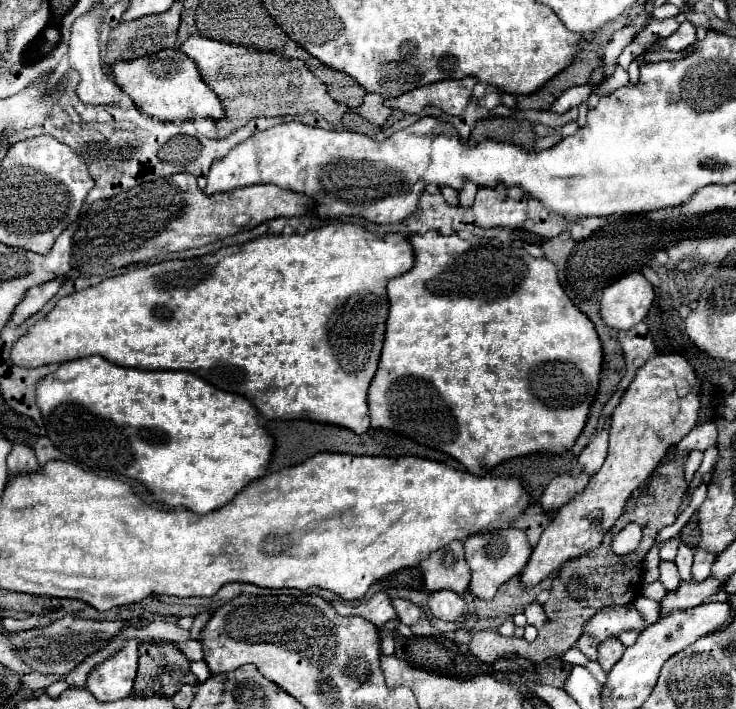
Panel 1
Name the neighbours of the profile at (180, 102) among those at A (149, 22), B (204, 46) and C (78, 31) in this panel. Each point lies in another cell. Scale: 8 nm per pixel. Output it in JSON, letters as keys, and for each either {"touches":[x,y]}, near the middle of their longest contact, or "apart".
{"A":{"touches":[142,56]},"B":{"touches":[205,82]},"C":{"touches":[117,85]}}

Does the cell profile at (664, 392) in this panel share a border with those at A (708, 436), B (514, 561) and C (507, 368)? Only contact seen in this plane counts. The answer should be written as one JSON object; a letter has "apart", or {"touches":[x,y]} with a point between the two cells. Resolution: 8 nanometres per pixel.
{"A":{"touches":[678,441]},"B":{"touches":[527,561]},"C":"apart"}

